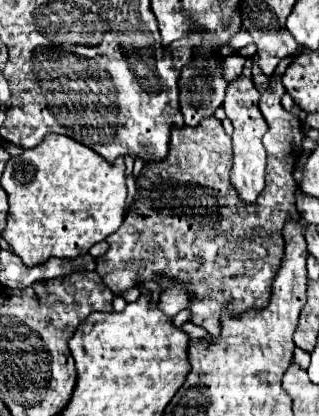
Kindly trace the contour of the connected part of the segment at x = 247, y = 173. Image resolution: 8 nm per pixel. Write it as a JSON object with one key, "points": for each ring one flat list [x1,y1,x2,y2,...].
{"points":[[247,58,243,74,233,80,227,88,227,96,225,96,225,114,231,120,235,132,233,132,233,168,231,168,231,184,239,194,239,200,243,204,253,204,257,200,257,196,261,194,263,186,265,186,265,148,261,144,263,134,267,132,267,122,263,118,263,114,259,112,259,92,251,80,251,64,253,60]]}

